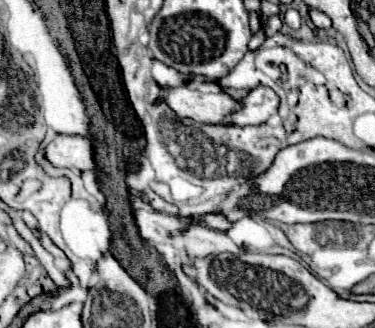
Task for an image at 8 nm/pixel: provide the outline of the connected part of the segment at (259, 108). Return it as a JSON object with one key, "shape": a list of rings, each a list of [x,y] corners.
{"shape":[[[266,86],[254,88],[246,98],[242,98],[242,102],[244,102],[244,108],[232,114],[232,122],[240,126],[266,124],[268,118],[274,116],[280,106],[280,98],[274,94],[274,90]]]}

